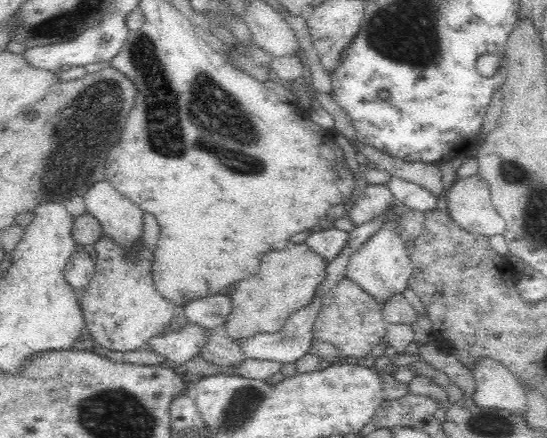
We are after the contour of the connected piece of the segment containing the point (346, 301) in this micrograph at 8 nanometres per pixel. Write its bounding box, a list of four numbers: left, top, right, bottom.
[313,277,387,357]

